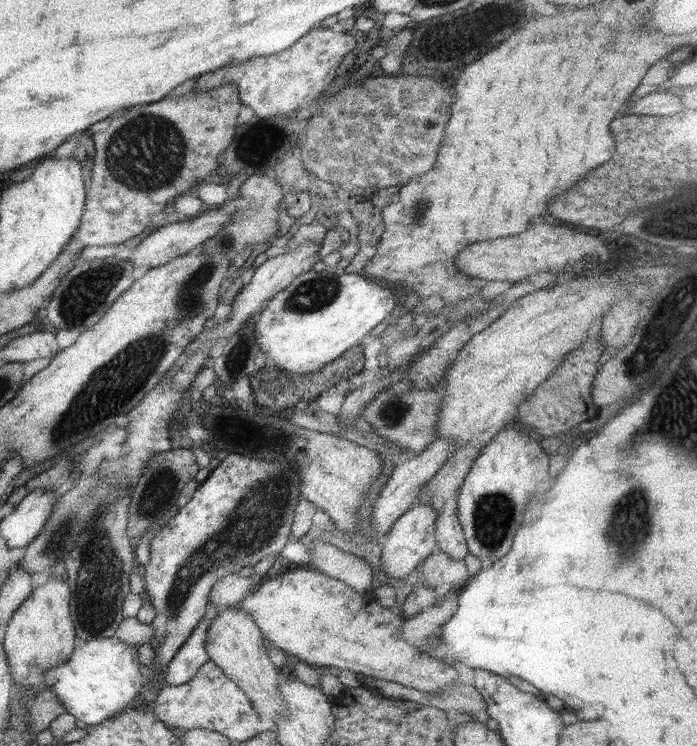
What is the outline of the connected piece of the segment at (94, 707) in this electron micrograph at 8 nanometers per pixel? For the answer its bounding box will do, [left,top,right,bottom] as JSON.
[44,636,147,726]

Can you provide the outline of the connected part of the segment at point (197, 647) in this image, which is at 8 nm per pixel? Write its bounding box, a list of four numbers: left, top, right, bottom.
[165,602,220,686]

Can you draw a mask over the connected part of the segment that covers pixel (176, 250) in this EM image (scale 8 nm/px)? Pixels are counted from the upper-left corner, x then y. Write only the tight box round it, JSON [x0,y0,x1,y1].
[128,209,234,267]

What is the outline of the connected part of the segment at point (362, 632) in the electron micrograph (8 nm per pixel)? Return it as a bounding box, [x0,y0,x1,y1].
[232,568,460,695]

